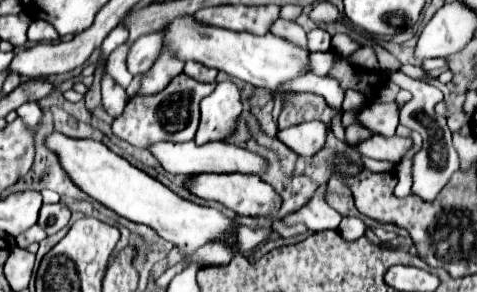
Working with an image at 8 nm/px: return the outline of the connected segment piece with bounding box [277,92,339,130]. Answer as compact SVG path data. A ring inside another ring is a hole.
M291 92L285 96L283 110L279 114L279 130L289 128L291 122L307 122L307 120L333 120L339 110L331 108L323 96L307 94L307 92Z

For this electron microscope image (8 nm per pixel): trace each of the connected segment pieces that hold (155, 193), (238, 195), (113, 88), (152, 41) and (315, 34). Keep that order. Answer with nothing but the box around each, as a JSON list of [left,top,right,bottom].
[[45,132,273,256],[183,172,281,216],[101,74,127,118],[127,32,163,76],[307,28,331,52]]

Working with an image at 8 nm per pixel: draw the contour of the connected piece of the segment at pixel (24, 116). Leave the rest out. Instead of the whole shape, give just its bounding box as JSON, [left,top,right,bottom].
[17,102,41,128]

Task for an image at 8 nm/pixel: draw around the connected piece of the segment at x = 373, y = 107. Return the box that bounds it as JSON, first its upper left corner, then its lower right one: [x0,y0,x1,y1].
[357,102,399,136]

